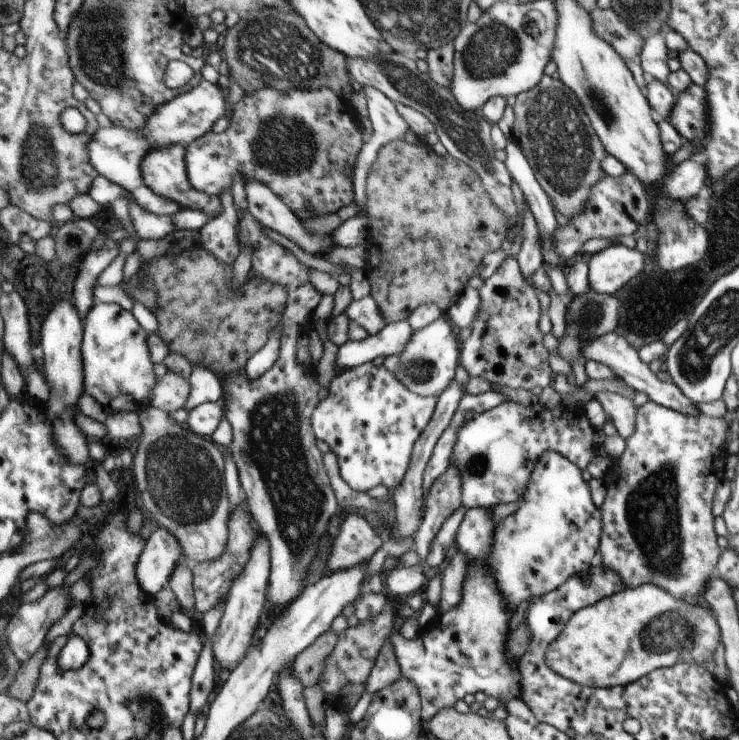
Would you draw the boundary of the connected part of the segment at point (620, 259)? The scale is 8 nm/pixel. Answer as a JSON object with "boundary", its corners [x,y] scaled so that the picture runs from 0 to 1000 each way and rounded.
{"boundary":[[[824,331],[793,349],[796,386],[815,399],[832,395],[865,368],[865,341],[844,331]]]}

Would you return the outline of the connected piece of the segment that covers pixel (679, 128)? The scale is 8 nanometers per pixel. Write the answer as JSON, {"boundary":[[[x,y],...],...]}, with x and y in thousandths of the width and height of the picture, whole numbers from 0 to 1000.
{"boundary":[[[935,112],[913,130],[904,165],[926,191],[951,191],[958,174],[958,146],[954,120]]]}

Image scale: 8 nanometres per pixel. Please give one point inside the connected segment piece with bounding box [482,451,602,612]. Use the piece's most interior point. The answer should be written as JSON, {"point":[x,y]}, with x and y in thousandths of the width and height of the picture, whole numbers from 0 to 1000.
{"point":[747,724]}

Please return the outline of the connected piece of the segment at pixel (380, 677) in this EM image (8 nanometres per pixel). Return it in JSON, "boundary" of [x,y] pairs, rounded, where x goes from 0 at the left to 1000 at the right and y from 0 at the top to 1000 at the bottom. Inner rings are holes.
{"boundary":[[[524,862],[517,878],[510,884],[510,892],[501,905],[501,914],[495,919],[494,934],[506,941],[512,932],[528,926],[541,915],[541,903],[533,885],[529,862]]]}

